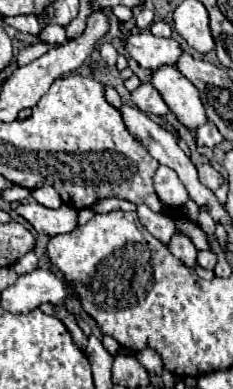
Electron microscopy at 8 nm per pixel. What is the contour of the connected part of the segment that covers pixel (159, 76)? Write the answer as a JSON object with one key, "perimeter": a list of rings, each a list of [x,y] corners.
{"perimeter":[[[176,67],[156,69],[152,73],[152,85],[160,91],[174,117],[186,129],[198,129],[206,123],[204,105],[200,101],[198,89]]]}

